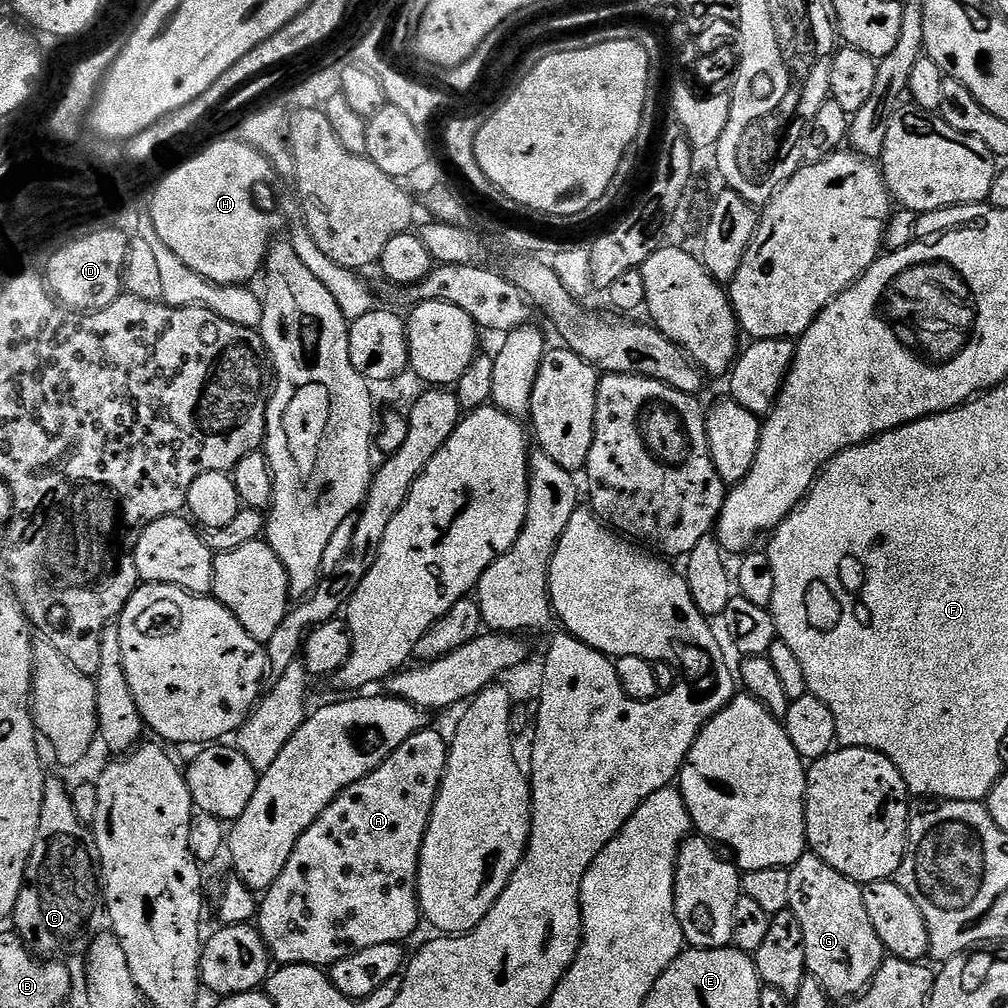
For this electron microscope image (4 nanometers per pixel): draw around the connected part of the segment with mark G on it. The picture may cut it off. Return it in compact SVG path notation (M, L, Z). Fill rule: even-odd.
M806 854L793 864L790 878L789 909L802 926L807 975L818 978L833 1001L847 1001L872 983L883 966L886 953L870 914L866 914L864 890L822 858Z

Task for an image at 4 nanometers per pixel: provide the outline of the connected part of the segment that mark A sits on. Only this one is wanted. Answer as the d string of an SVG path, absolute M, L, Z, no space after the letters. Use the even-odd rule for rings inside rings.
M429 726L423 732L414 734L382 762L366 778L354 782L344 793L331 804L324 813L318 817L298 838L282 874L263 893L264 901L258 904L258 927L262 938L268 943L269 953L277 965L287 964L311 964L317 966L331 966L354 954L359 948L369 948L370 946L382 946L383 944L398 944L407 941L407 936L422 924L422 913L420 911L420 894L416 891L416 874L420 871L420 851L424 845L424 835L428 829L428 823L432 817L432 811L436 805L436 796L440 792L440 783L444 777L444 771L448 768L448 750L450 747L446 736L440 732L435 732L435 727Z

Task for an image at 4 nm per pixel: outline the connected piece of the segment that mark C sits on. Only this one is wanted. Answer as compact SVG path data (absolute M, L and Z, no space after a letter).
M45 779L42 794L42 814L38 822L38 834L34 850L28 859L24 885L18 894L14 913L15 931L37 958L68 958L75 952L87 953L93 939L106 928L106 905L102 891L102 873L100 855L92 829L85 821L74 814L74 802L71 791L60 780Z

